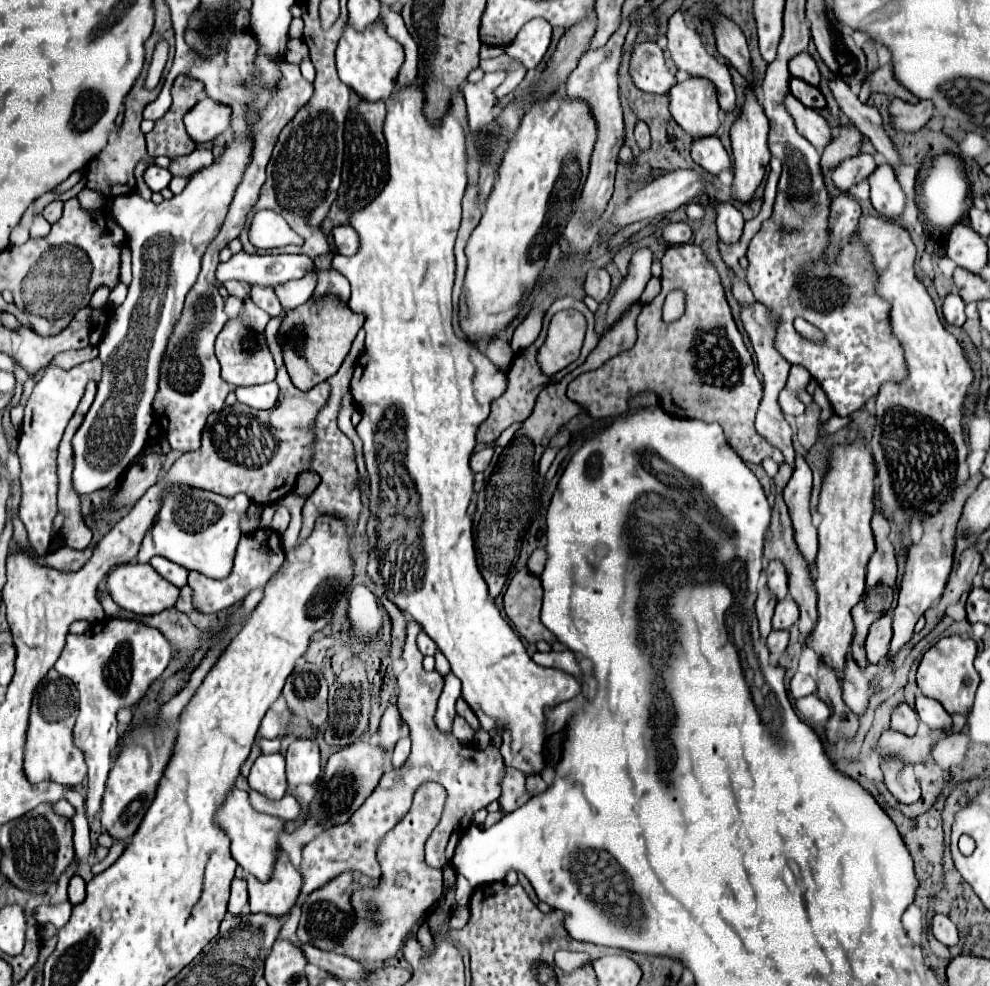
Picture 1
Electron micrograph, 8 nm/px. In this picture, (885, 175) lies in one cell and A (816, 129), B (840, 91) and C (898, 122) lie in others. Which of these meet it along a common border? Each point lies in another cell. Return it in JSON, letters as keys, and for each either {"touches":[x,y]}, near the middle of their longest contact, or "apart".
{"A":"apart","B":{"touches":[888,163]},"C":"apart"}

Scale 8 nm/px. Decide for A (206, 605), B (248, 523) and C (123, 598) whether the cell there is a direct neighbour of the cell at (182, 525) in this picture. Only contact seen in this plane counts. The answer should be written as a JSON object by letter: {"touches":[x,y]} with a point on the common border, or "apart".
{"A":{"touches":[231,567]},"B":{"touches":[240,521]},"C":{"touches":[141,563]}}

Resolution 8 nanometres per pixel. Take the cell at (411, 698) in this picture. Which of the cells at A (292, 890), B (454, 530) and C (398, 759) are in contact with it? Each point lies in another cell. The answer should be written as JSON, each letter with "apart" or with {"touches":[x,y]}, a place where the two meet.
{"A":{"touches":[301,877]},"B":{"touches":[501,756]},"C":{"touches":[405,759]}}

